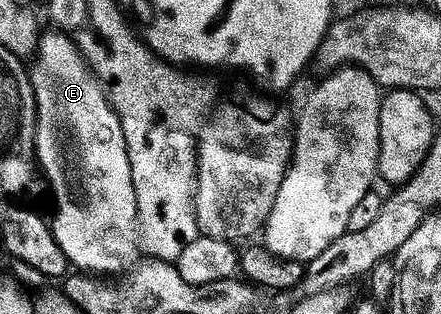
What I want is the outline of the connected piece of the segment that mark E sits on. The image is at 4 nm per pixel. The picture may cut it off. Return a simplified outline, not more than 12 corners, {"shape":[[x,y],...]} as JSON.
{"shape":[[74,41],[29,68],[33,150],[74,269],[143,241],[122,123]]}

